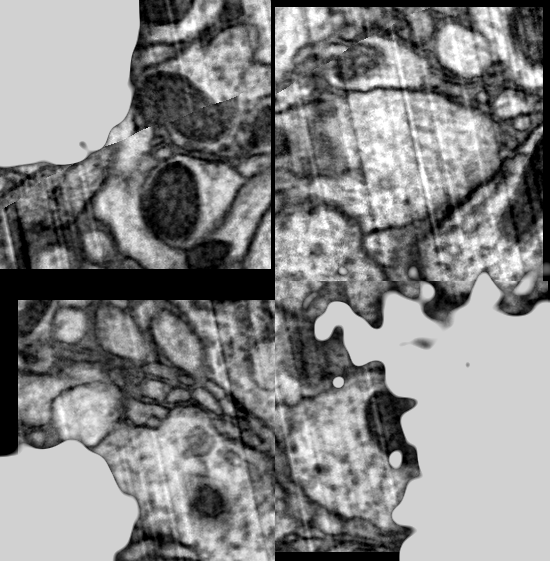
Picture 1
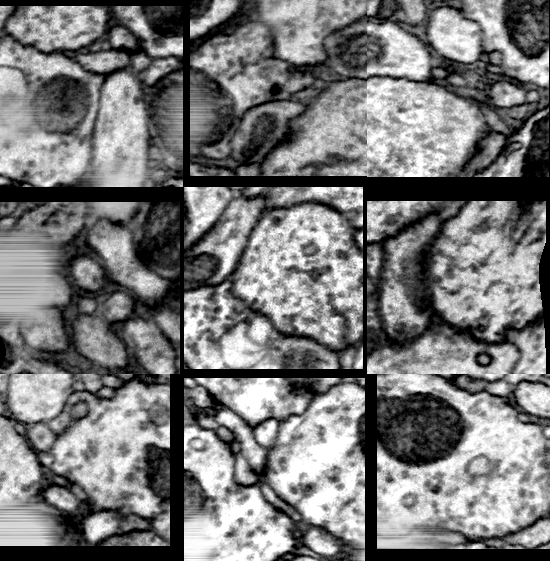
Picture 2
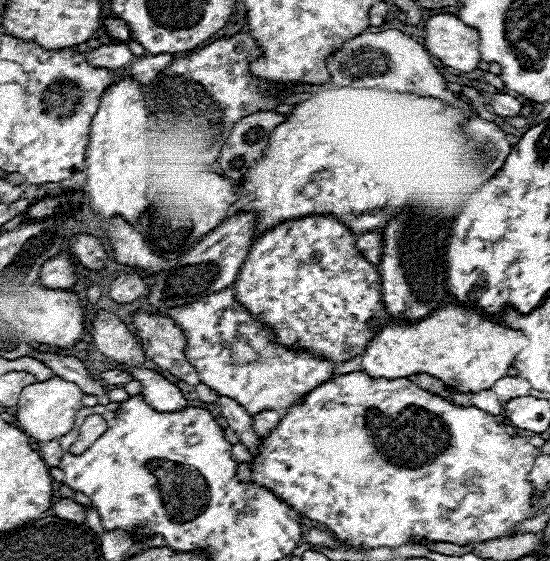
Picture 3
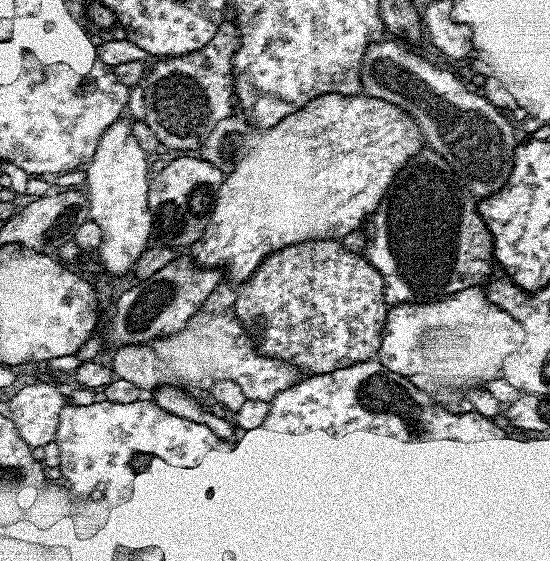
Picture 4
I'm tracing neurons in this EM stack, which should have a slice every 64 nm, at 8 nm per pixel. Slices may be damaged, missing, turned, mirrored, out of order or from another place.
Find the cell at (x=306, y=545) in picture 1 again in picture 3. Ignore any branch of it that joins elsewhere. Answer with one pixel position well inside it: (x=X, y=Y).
(x=311, y=559)

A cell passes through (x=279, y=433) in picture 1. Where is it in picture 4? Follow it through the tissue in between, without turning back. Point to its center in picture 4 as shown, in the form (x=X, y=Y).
(x=250, y=417)

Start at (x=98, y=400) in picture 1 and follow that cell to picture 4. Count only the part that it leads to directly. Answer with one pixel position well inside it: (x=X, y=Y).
(x=35, y=411)

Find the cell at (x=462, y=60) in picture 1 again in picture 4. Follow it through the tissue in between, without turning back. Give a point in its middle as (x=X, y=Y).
(x=454, y=39)

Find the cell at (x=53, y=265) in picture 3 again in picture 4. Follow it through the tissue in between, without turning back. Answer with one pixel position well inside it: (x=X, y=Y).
(x=69, y=252)

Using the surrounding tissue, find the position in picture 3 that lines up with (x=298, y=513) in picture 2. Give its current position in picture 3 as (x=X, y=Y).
(x=300, y=509)

